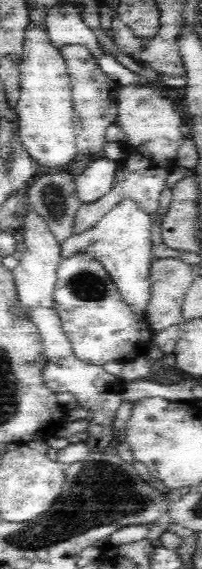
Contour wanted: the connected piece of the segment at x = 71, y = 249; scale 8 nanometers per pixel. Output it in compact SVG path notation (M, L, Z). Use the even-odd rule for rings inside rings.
M124 197L96 227L88 229L86 233L74 235L72 239L66 239L62 243L64 259L74 257L78 253L100 257L104 269L108 271L108 275L112 275L112 281L118 285L120 295L138 315L148 311L150 299L152 299L150 297L150 259L154 253L154 243L152 243L154 219L152 217L154 215L144 211L136 199Z

